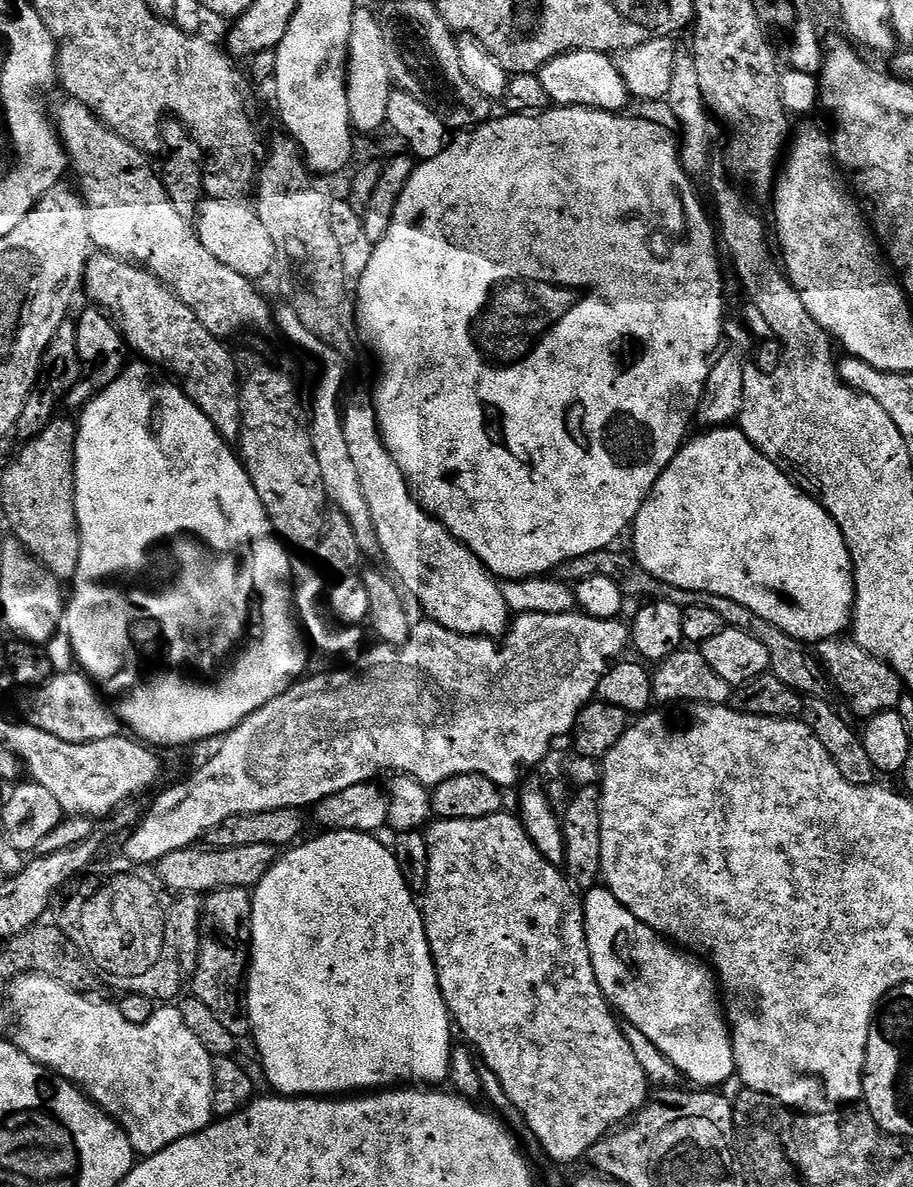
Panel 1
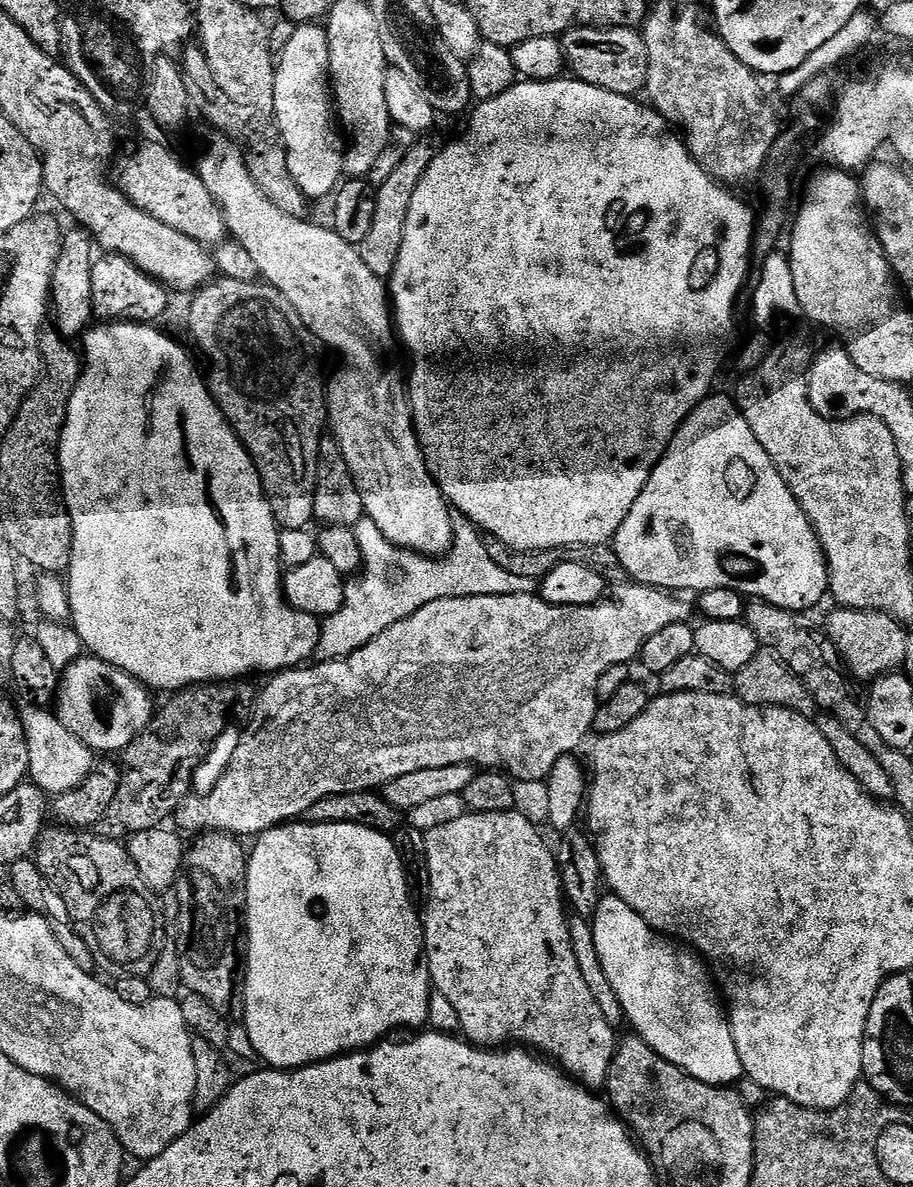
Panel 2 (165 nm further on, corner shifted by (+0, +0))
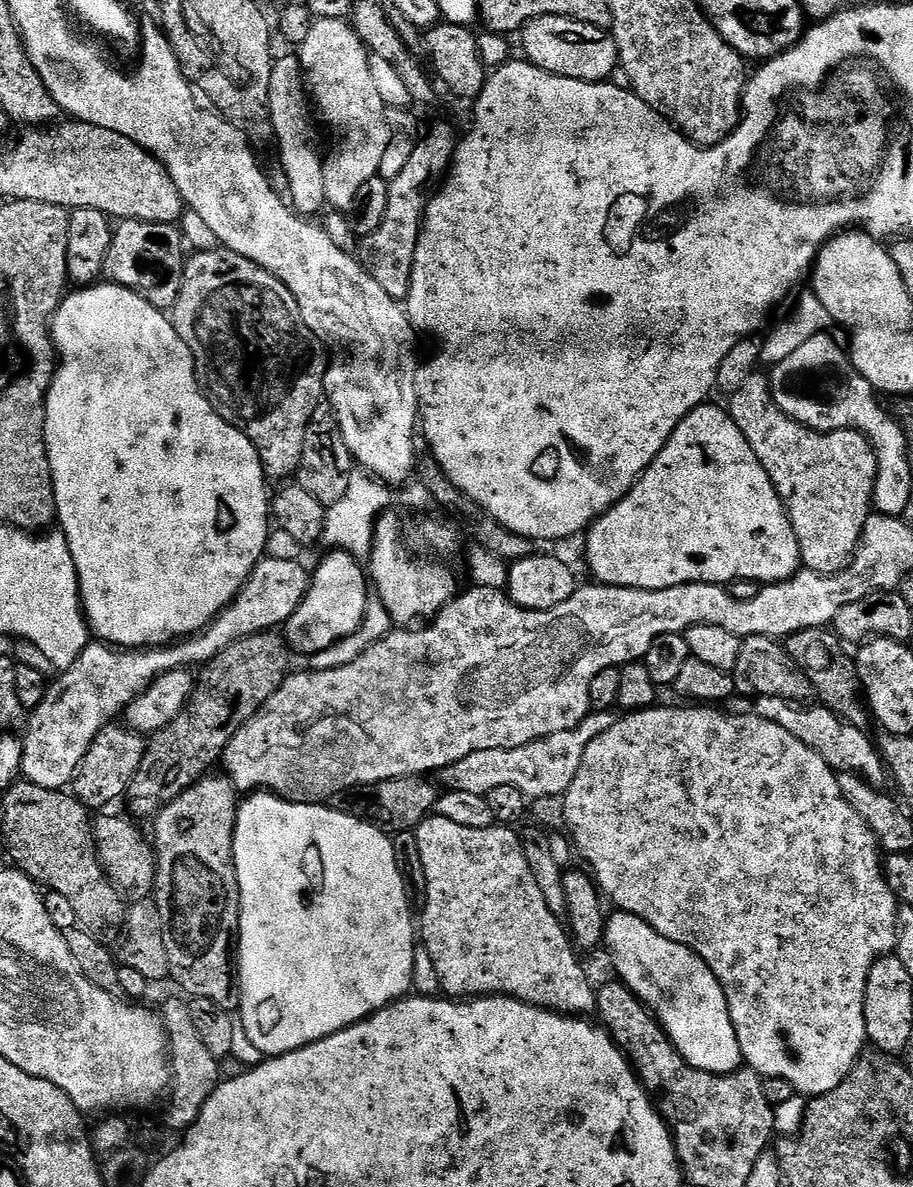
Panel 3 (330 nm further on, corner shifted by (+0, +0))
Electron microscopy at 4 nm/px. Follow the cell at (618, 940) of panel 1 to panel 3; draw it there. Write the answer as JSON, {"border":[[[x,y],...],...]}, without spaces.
{"border":[[[613,911],[604,922],[603,947],[608,948],[615,975],[652,1011],[682,1058],[699,1072],[721,1076],[741,1067],[744,1055],[730,1018],[726,994],[714,978],[714,970],[685,944],[670,942],[642,918]]]}

